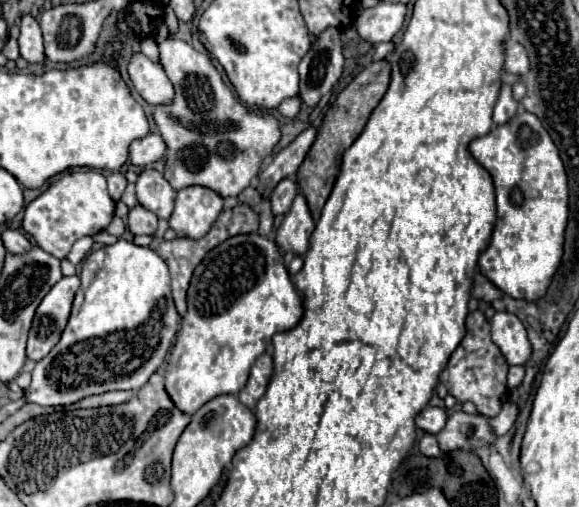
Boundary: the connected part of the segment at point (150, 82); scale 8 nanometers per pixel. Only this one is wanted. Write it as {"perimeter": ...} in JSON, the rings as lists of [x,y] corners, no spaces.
{"perimeter":[[[144,54],[132,56],[128,72],[134,88],[148,104],[160,106],[174,100],[174,88],[172,82],[166,78],[166,72],[162,70],[162,66],[150,62]]]}

